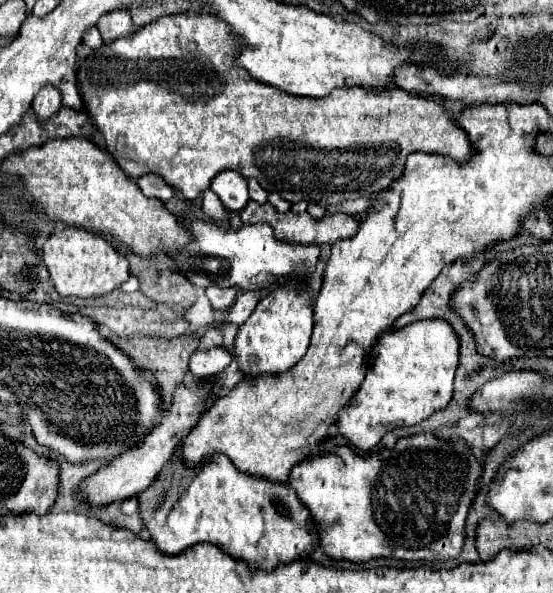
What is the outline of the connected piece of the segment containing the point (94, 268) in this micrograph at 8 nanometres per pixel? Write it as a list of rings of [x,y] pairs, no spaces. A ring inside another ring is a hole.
[[[64,226],[54,230],[48,236],[46,244],[42,246],[40,256],[60,296],[80,296],[80,298],[102,296],[106,292],[112,292],[130,278],[126,256],[120,254],[114,248],[114,244],[104,236],[78,226]]]

